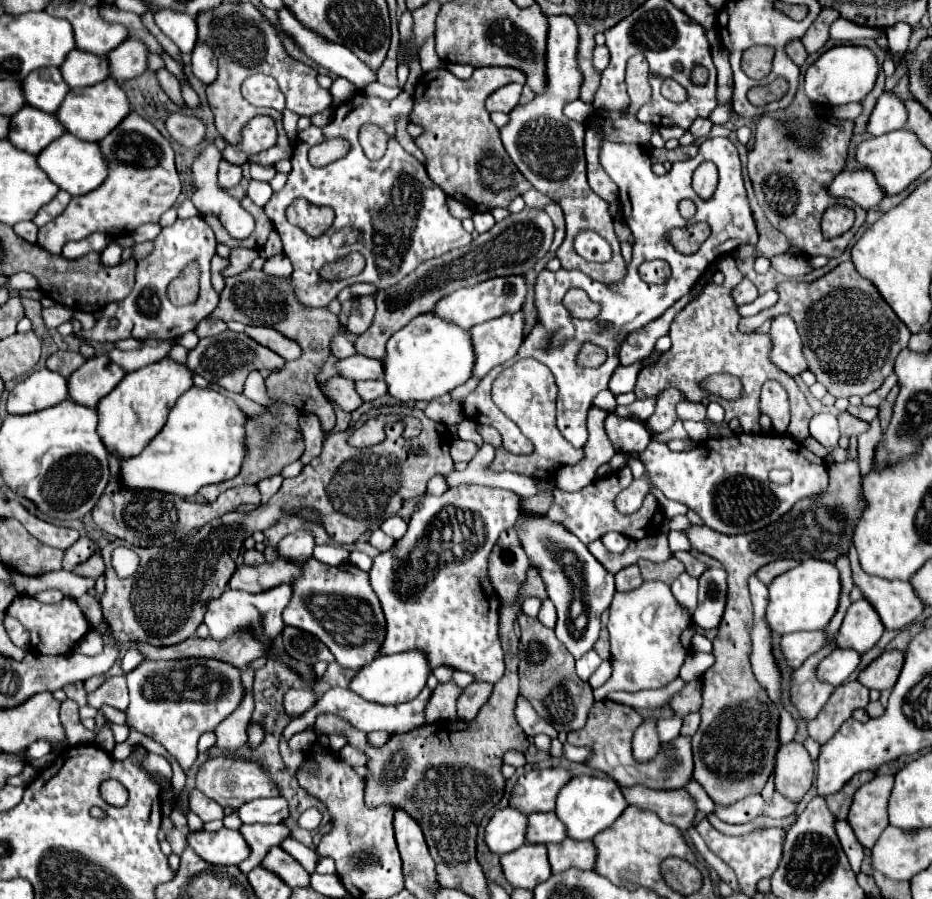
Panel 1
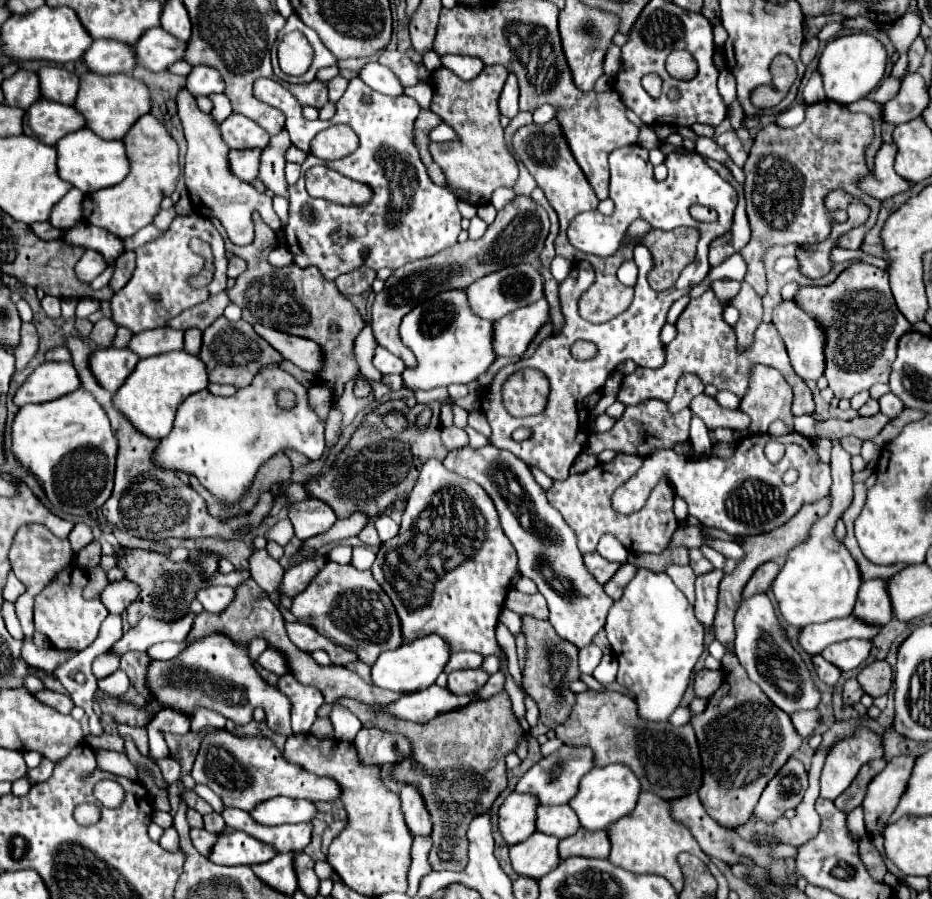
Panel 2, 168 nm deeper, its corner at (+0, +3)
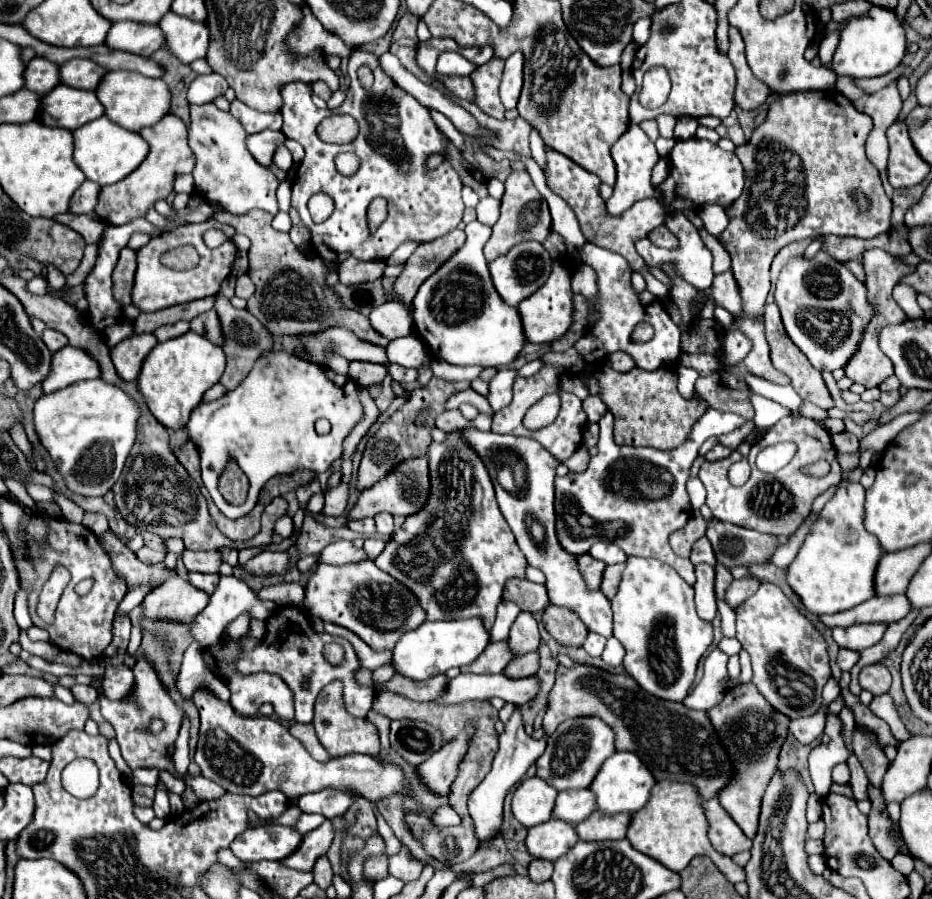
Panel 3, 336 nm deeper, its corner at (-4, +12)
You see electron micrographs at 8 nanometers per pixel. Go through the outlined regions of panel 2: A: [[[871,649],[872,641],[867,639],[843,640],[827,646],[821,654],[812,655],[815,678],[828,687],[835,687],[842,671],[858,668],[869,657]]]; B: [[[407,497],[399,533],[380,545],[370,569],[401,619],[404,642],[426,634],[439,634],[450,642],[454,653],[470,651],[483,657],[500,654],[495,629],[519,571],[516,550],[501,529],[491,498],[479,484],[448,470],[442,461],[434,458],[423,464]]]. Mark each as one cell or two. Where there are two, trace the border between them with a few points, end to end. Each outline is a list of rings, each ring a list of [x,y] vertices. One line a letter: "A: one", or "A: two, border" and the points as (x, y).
A: two, border (820, 655), (833, 663), (841, 671)
B: one

